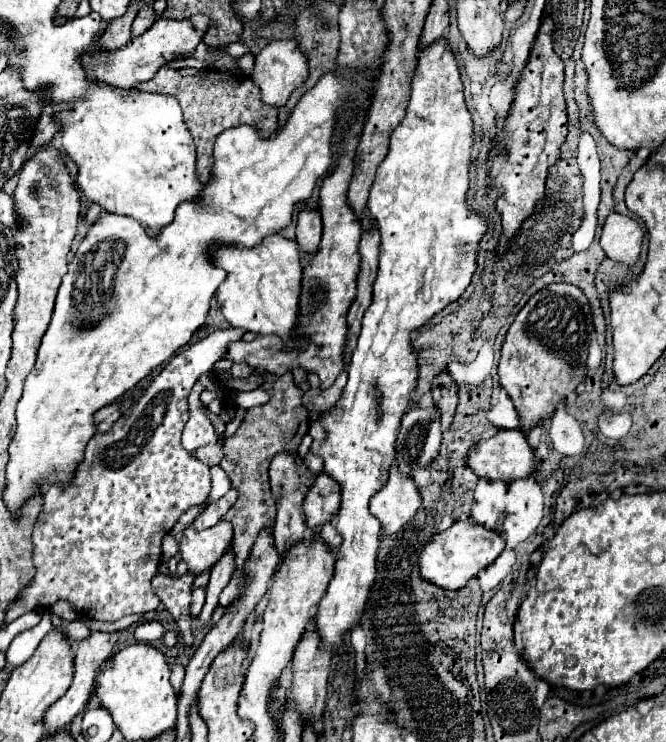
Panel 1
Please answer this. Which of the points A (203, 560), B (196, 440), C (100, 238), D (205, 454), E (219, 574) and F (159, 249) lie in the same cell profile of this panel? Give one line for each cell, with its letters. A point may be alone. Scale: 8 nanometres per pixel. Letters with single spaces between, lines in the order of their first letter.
A
B
C F
D
E

